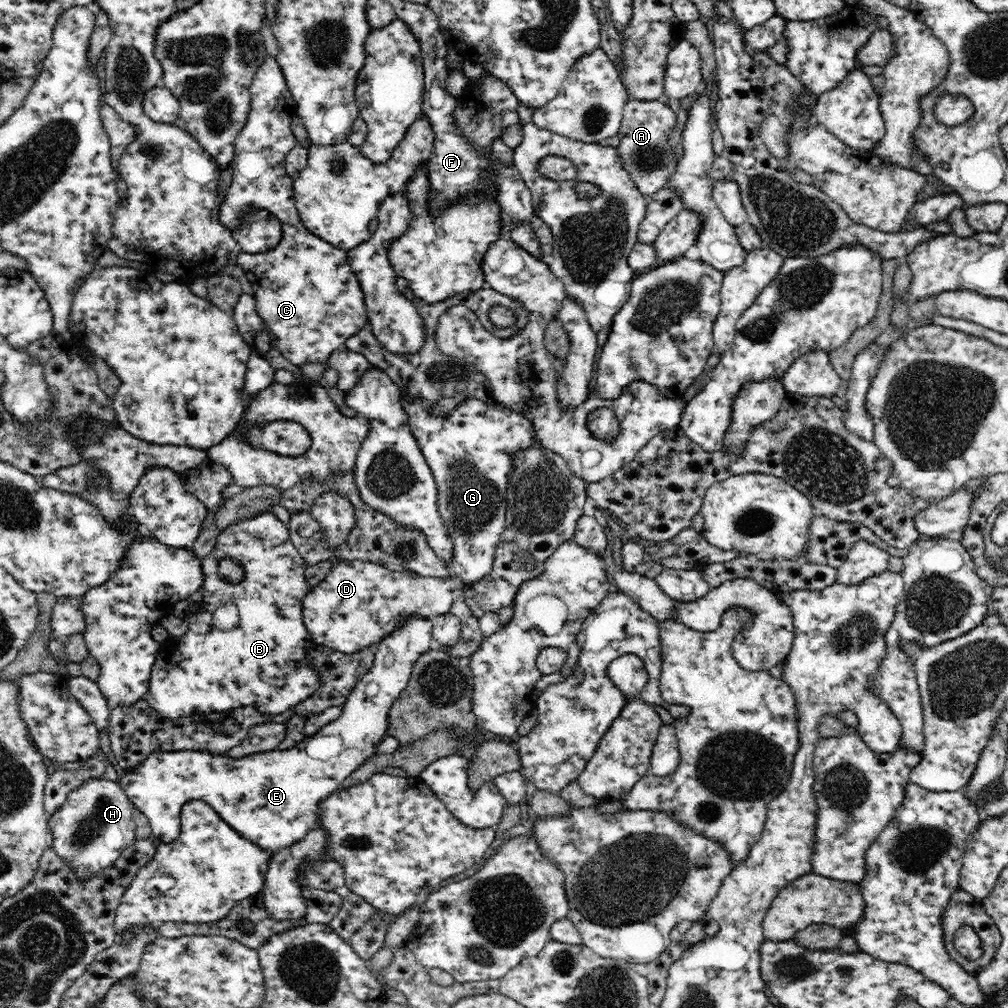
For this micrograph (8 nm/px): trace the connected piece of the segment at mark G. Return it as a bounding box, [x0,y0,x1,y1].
[400,395,542,585]

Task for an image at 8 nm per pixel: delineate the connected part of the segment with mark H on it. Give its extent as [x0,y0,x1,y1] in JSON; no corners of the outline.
[50,779,136,883]

